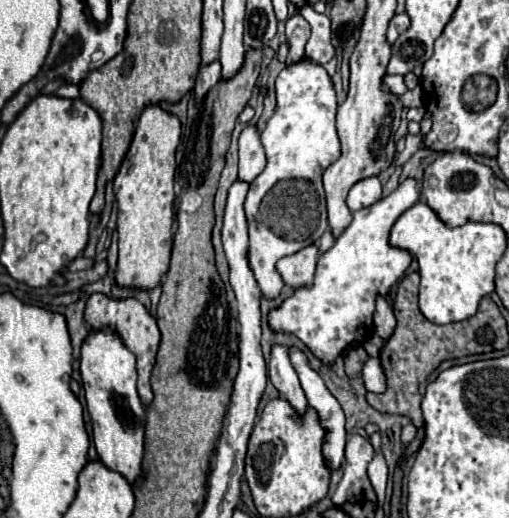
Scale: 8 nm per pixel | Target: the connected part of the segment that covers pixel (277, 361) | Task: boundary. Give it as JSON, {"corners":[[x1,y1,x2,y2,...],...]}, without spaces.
{"corners":[[281,345,273,347,269,361,269,381,275,385,279,395,285,397,285,401,289,401,293,409,297,409,297,413,305,413,305,409,309,409,301,383,297,381,297,373,289,361,287,349]]}

